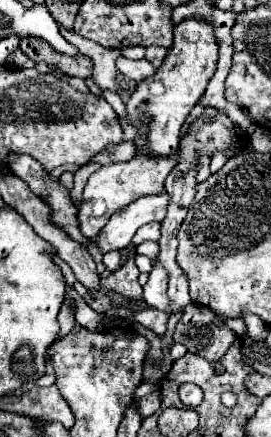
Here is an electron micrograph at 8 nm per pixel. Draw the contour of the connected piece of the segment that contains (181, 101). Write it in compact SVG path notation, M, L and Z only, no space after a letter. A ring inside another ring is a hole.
M204 16L184 18L174 30L174 44L170 46L168 56L164 58L162 66L156 70L154 78L146 78L146 82L140 82L136 92L126 102L130 120L138 130L142 130L142 126L138 126L138 116L142 116L144 112L152 116L150 130L148 130L150 156L154 154L166 156L178 150L180 126L184 124L190 110L202 98L206 84L216 72L216 62L218 62L218 44L210 20Z

